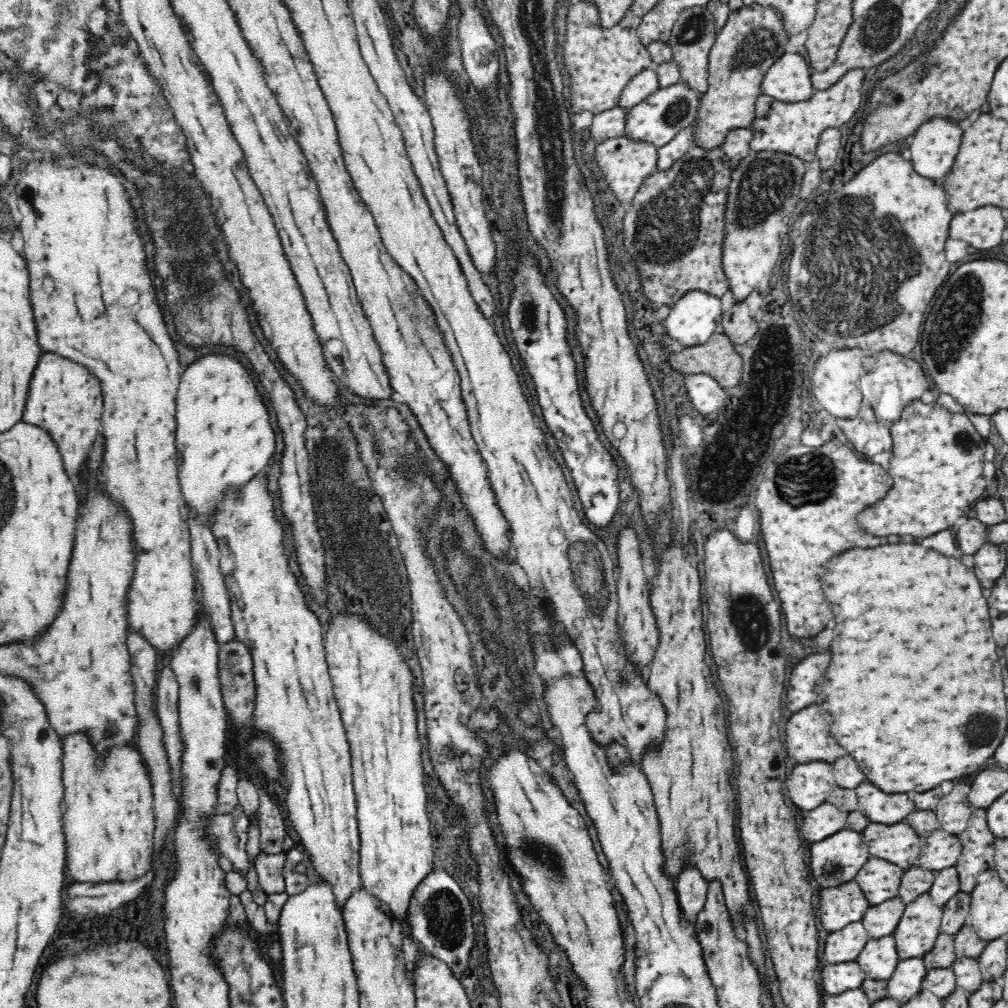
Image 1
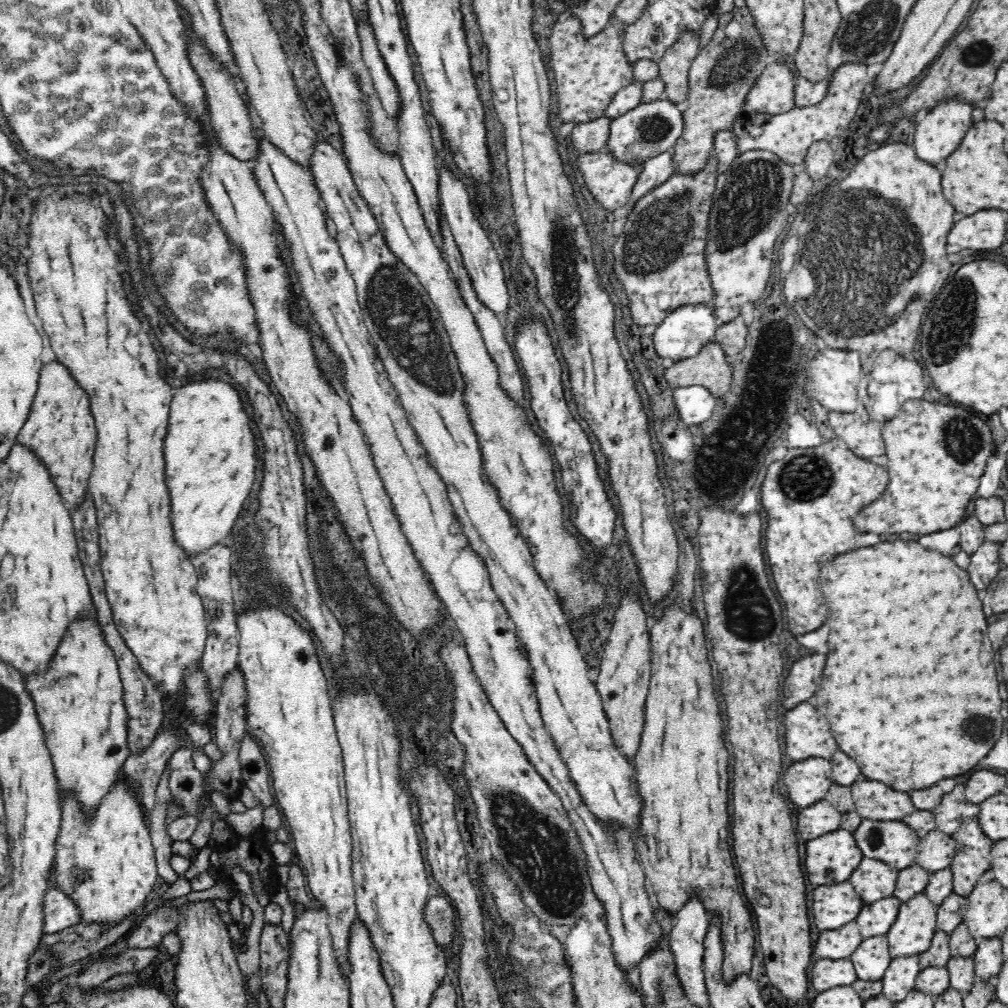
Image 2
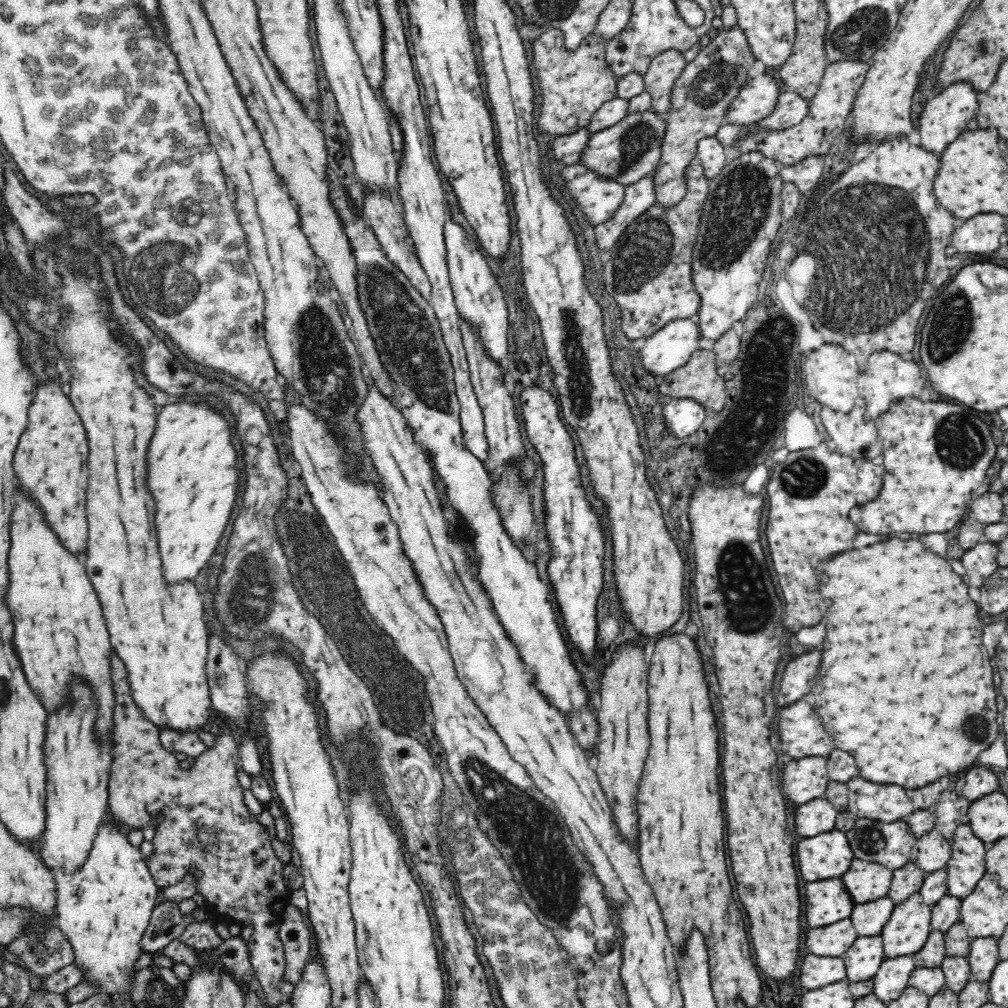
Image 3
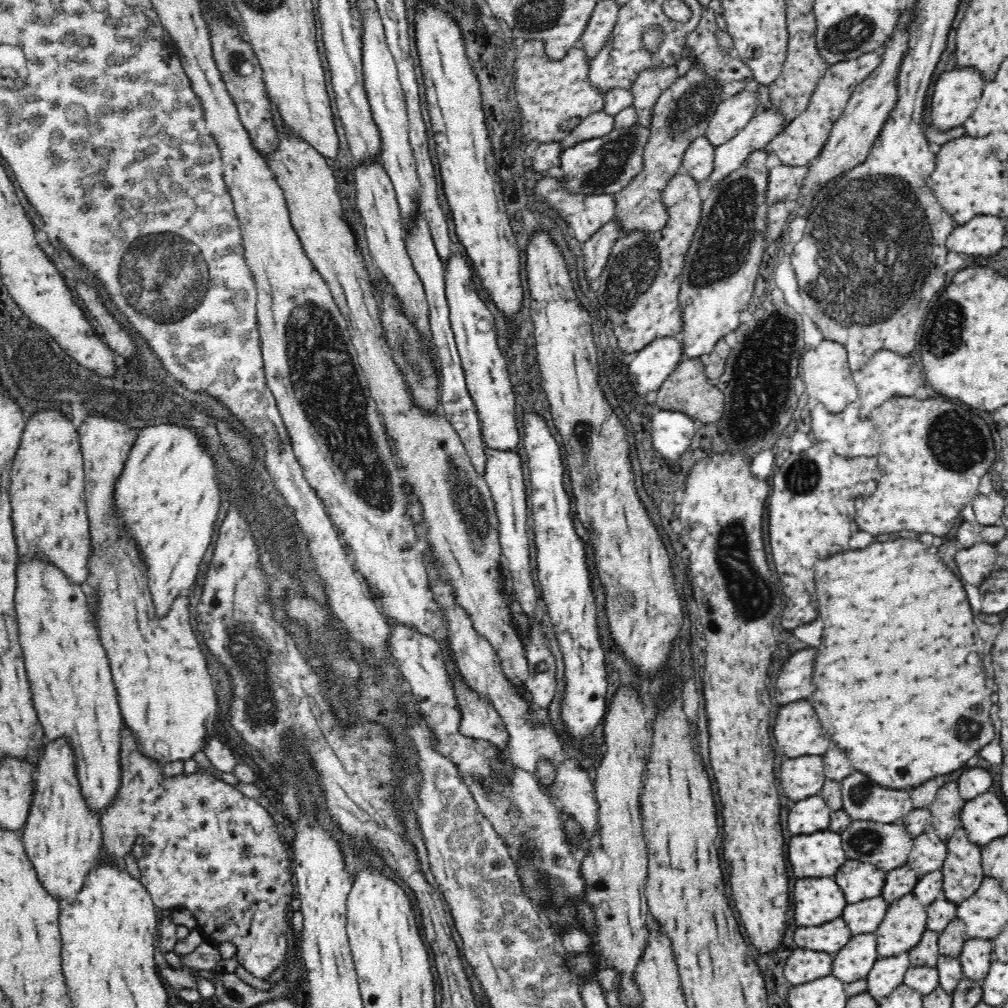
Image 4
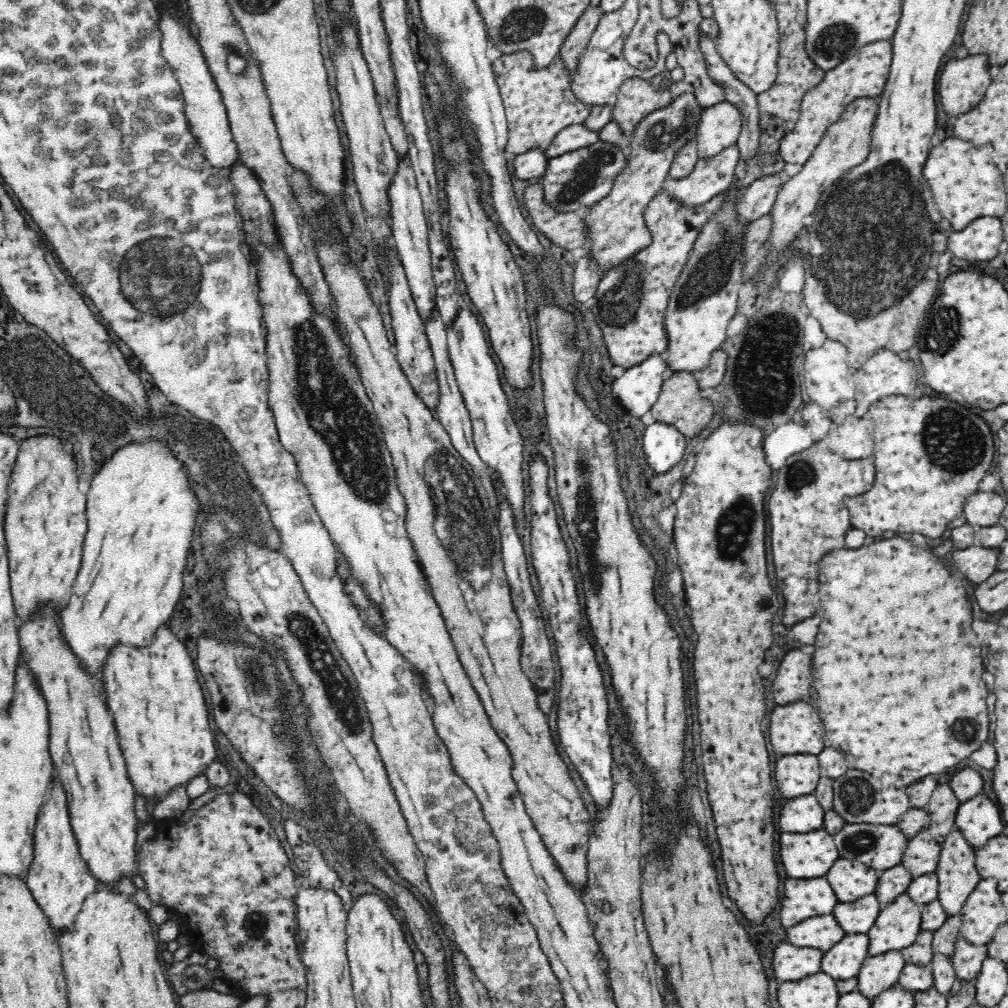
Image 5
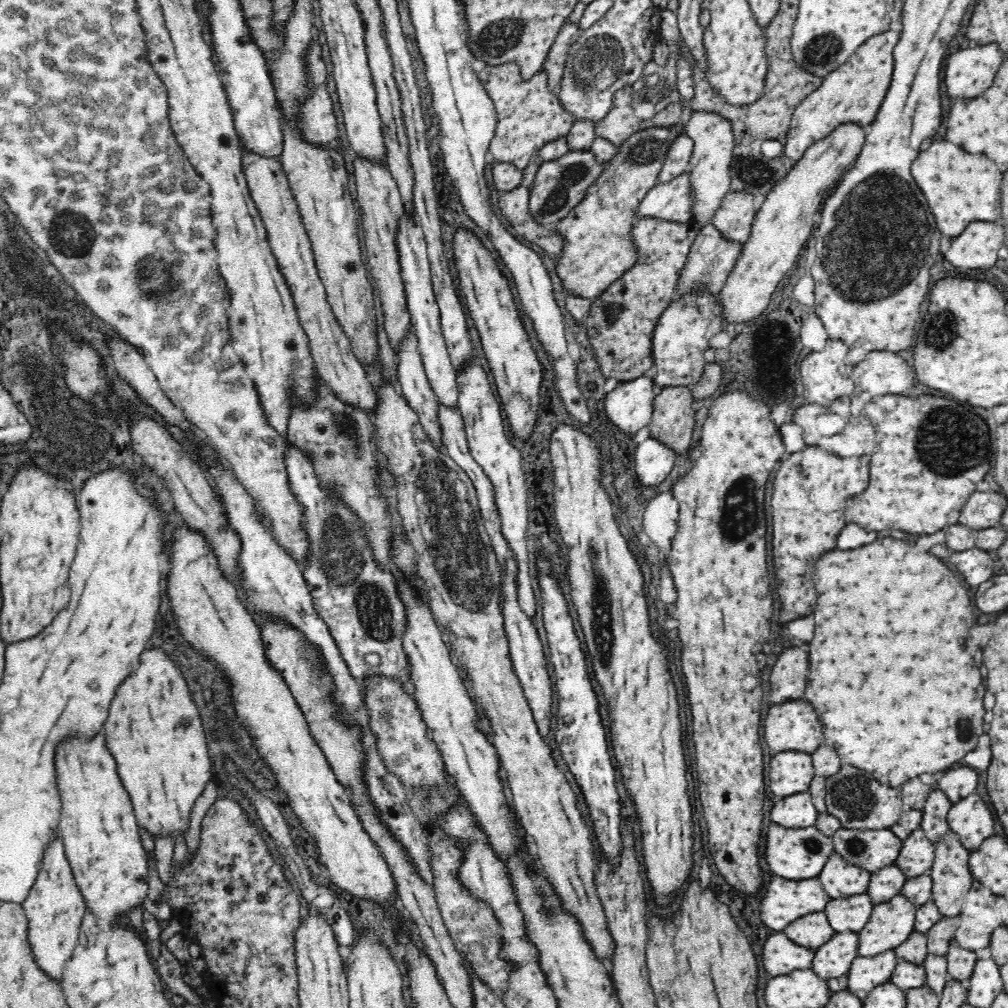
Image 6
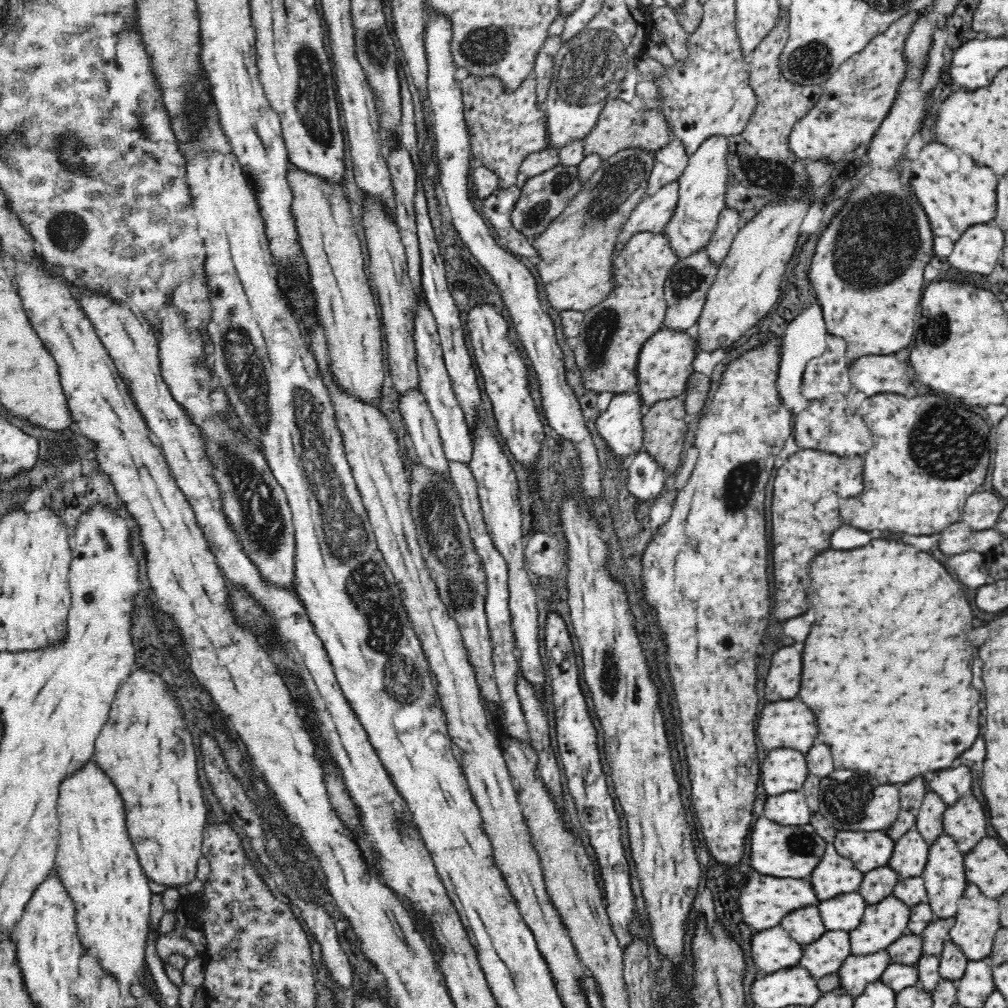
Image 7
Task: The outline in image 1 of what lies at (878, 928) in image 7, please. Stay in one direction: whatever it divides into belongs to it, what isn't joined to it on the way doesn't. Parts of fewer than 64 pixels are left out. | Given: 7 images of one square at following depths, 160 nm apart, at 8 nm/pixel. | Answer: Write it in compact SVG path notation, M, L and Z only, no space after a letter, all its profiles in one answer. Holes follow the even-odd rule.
M929 892L907 904L892 934L898 958L918 958L930 952L941 933L941 920L942 907L932 900Z

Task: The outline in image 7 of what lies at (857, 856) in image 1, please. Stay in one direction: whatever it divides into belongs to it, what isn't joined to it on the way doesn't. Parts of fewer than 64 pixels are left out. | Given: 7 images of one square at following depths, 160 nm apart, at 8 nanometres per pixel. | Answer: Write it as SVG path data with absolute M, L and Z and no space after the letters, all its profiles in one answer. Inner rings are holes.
M763 814L751 824L750 866L760 874L776 878L806 878L818 866L826 842L820 838L810 823L803 826L781 826ZM770 858L770 862L768 862ZM770 866L770 868L768 868Z

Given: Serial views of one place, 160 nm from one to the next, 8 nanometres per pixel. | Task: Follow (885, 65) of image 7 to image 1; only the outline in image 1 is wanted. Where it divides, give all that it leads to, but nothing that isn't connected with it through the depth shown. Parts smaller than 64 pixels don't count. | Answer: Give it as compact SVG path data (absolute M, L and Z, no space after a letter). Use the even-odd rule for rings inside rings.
M862 68L848 70L830 88L800 102L782 103L761 94L754 104L754 120L749 126L752 131L750 149L790 154L806 163L816 159L815 152L822 131L845 126L860 108L864 71Z

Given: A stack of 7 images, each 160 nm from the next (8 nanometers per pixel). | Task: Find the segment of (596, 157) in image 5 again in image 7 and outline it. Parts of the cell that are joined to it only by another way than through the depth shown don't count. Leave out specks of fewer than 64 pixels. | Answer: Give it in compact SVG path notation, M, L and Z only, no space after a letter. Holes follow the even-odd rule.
M560 164L529 178L520 188L520 196L510 216L514 229L527 238L538 237L569 206L583 183L578 177L578 167Z

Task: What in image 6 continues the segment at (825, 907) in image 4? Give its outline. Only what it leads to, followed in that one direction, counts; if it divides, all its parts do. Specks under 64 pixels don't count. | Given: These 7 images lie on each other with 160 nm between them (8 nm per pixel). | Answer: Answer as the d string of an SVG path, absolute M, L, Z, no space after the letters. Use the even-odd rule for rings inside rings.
M770 876L770 880L764 885L762 890L762 900L760 900L760 919L772 930L784 931L790 922L796 918L808 914L808 912L824 911L830 896L824 892L820 886L818 878L808 878L808 880L788 880L779 876Z

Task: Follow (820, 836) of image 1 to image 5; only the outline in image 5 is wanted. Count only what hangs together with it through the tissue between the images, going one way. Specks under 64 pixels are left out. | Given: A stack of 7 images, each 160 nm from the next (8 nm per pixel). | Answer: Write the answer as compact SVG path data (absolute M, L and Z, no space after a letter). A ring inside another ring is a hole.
M813 793L788 800L780 812L780 828L784 832L810 832L823 827L825 810Z

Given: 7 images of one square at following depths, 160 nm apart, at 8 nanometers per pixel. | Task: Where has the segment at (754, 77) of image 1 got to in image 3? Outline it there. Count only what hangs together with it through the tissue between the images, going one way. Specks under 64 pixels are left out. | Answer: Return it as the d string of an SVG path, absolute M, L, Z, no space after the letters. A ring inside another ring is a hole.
M736 25L730 30L720 30L708 46L700 50L696 58L684 67L670 90L670 108L662 117L666 121L666 134L662 136L658 166L651 173L654 206L670 210L682 201L686 194L685 170L696 157L698 140L715 136L724 123L730 102L748 82L748 70L754 61L746 35Z

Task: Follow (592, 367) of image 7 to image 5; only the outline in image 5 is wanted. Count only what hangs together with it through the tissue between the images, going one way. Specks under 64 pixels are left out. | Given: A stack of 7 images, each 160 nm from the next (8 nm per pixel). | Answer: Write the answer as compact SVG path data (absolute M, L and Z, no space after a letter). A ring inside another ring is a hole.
M722 190L709 202L689 210L688 207L677 206L668 193L660 191L645 208L644 223L652 243L622 262L622 266L608 270L595 292L598 303L592 308L592 314L602 330L604 348L608 350L612 366L621 366L626 370L654 355L664 355L667 345L664 314L674 285L704 225L716 218L716 214L728 202L727 198L728 191Z

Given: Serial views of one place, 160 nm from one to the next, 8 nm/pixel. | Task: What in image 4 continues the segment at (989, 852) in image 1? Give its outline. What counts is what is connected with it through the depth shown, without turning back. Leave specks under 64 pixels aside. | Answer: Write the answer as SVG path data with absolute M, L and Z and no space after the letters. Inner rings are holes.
M960 828L946 840L947 856L943 862L943 896L959 905L972 896L984 878L980 846L972 844L966 832Z

